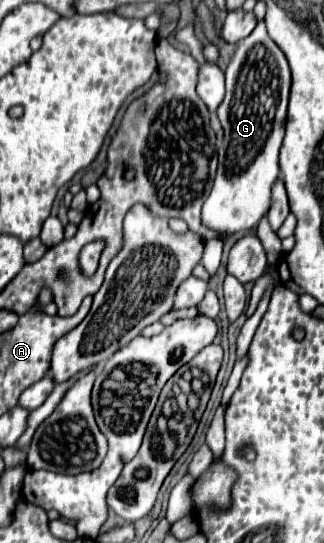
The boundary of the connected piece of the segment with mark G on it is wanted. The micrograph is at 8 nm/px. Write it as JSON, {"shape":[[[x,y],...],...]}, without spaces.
{"shape":[[[259,21],[253,33],[237,43],[237,49],[225,69],[225,97],[217,111],[217,117],[225,131],[225,139],[223,147],[219,149],[217,179],[213,183],[209,199],[203,205],[203,225],[219,231],[225,237],[255,229],[261,217],[271,207],[271,187],[279,177],[279,149],[283,143],[283,131],[287,119],[289,87],[291,87],[291,71],[287,59],[283,51],[267,35],[265,23]]]}

